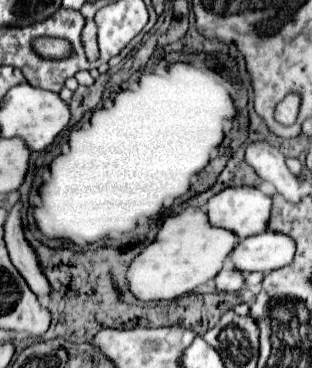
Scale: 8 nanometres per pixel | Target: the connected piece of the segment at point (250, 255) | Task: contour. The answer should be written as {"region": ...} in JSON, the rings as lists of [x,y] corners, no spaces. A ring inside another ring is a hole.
{"region":[[[266,230],[240,240],[232,252],[232,262],[242,272],[272,272],[288,266],[294,254],[296,242],[290,236]]]}

